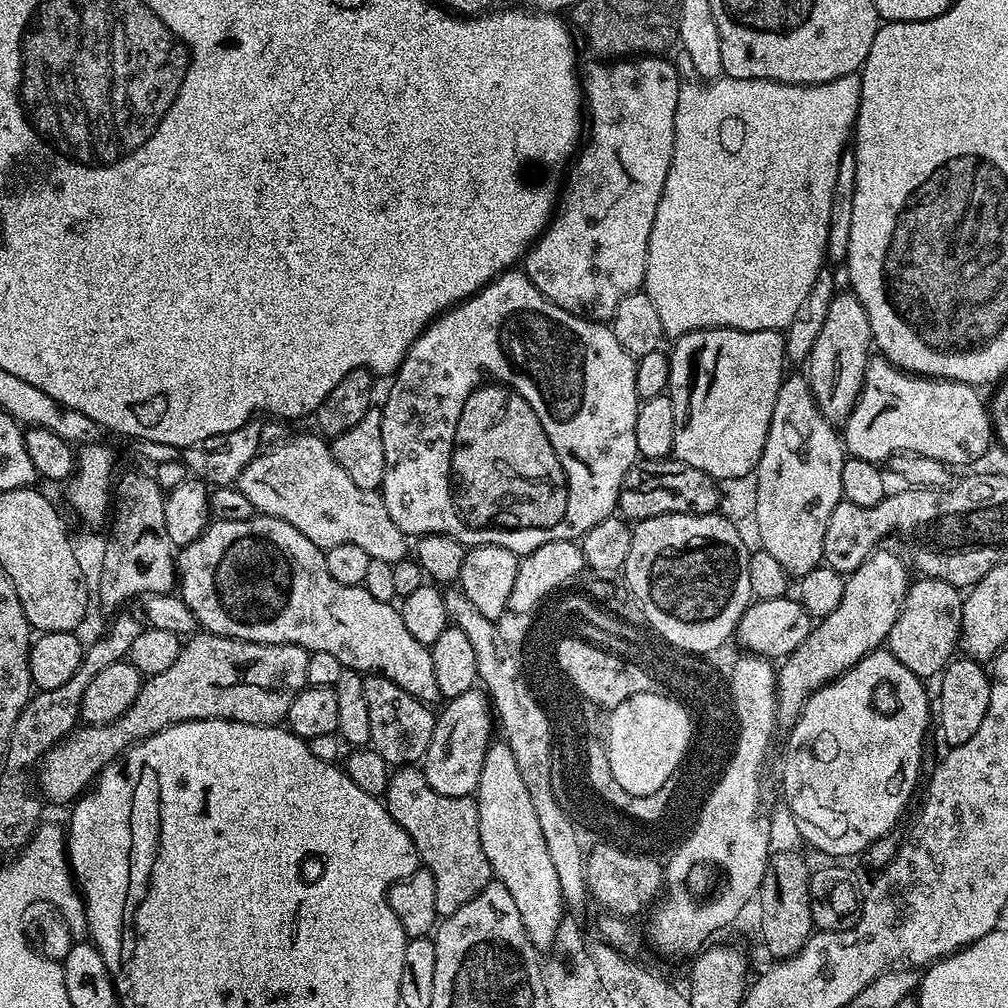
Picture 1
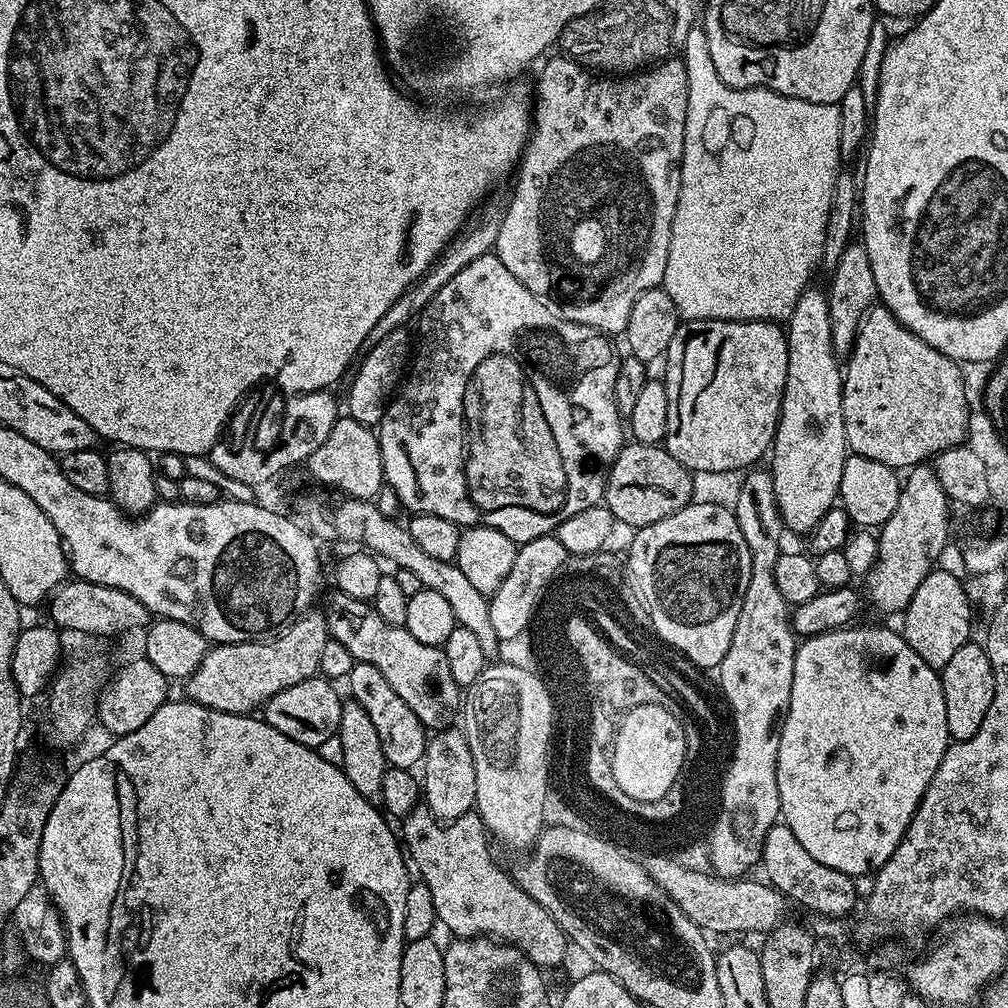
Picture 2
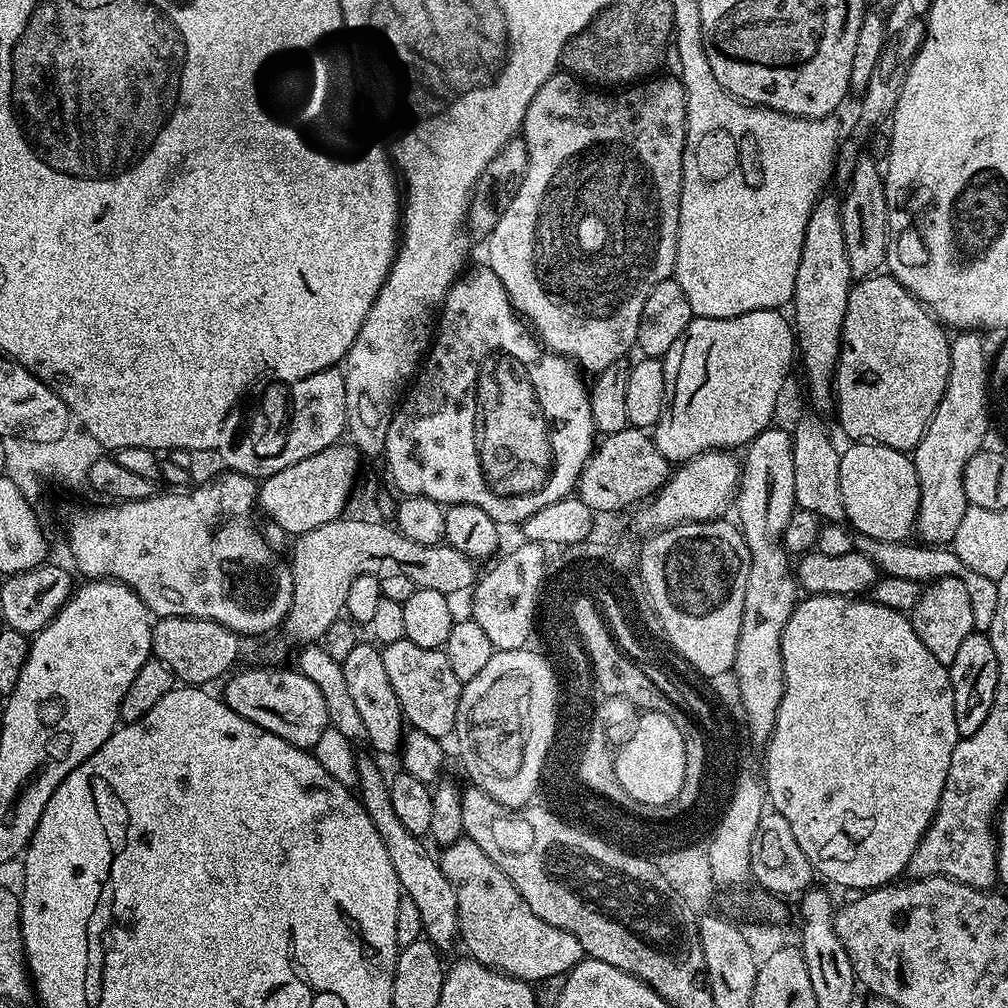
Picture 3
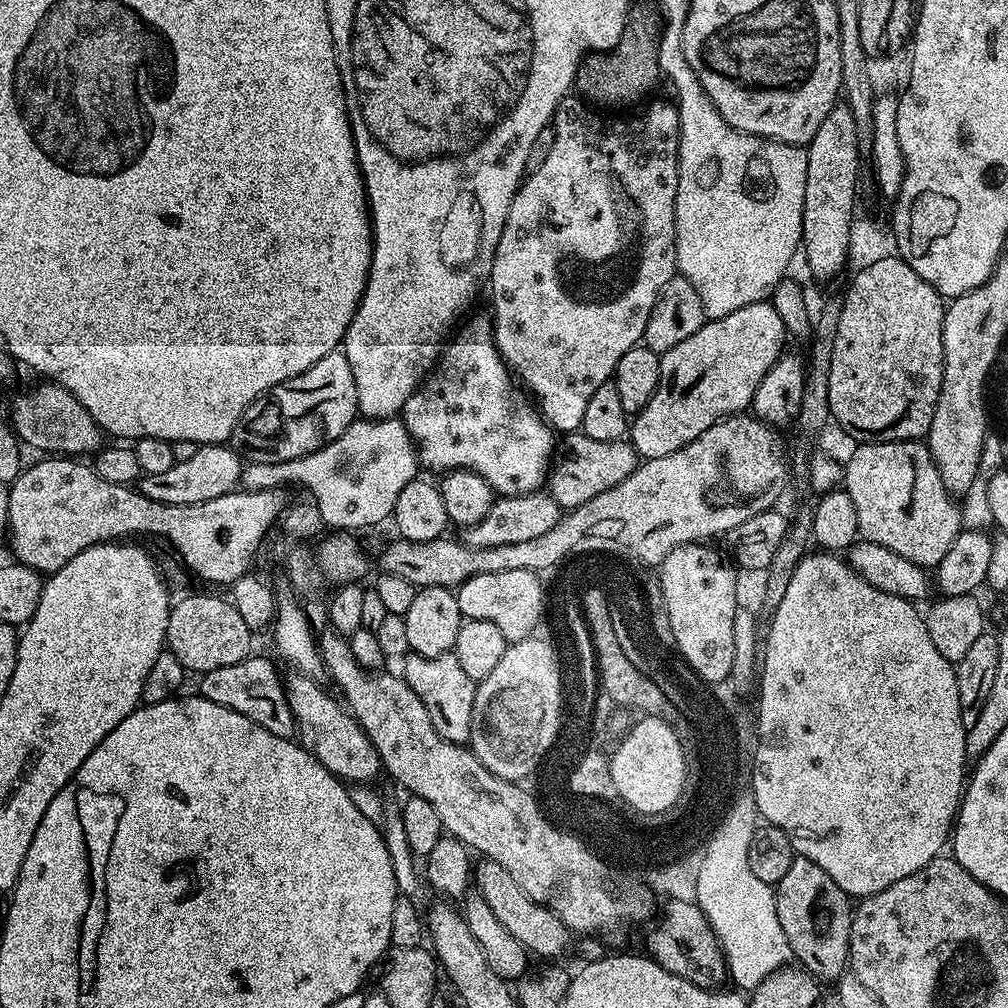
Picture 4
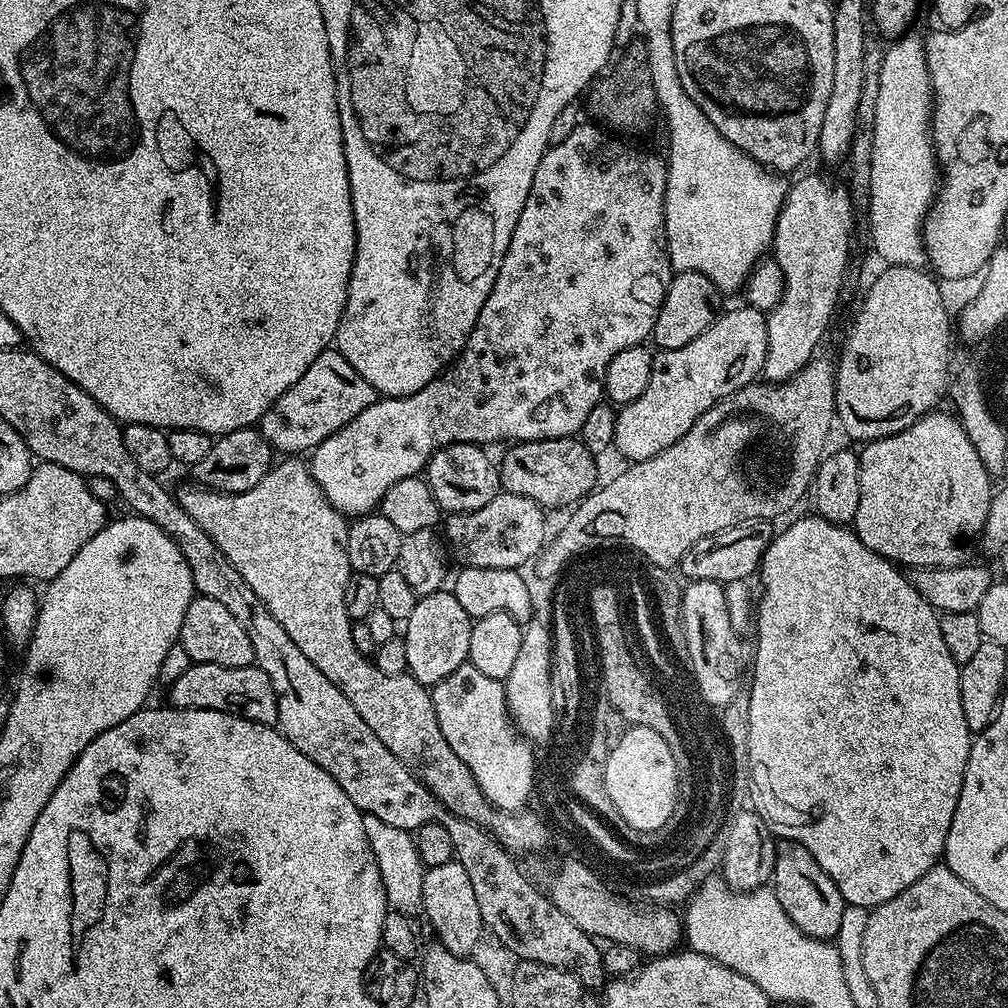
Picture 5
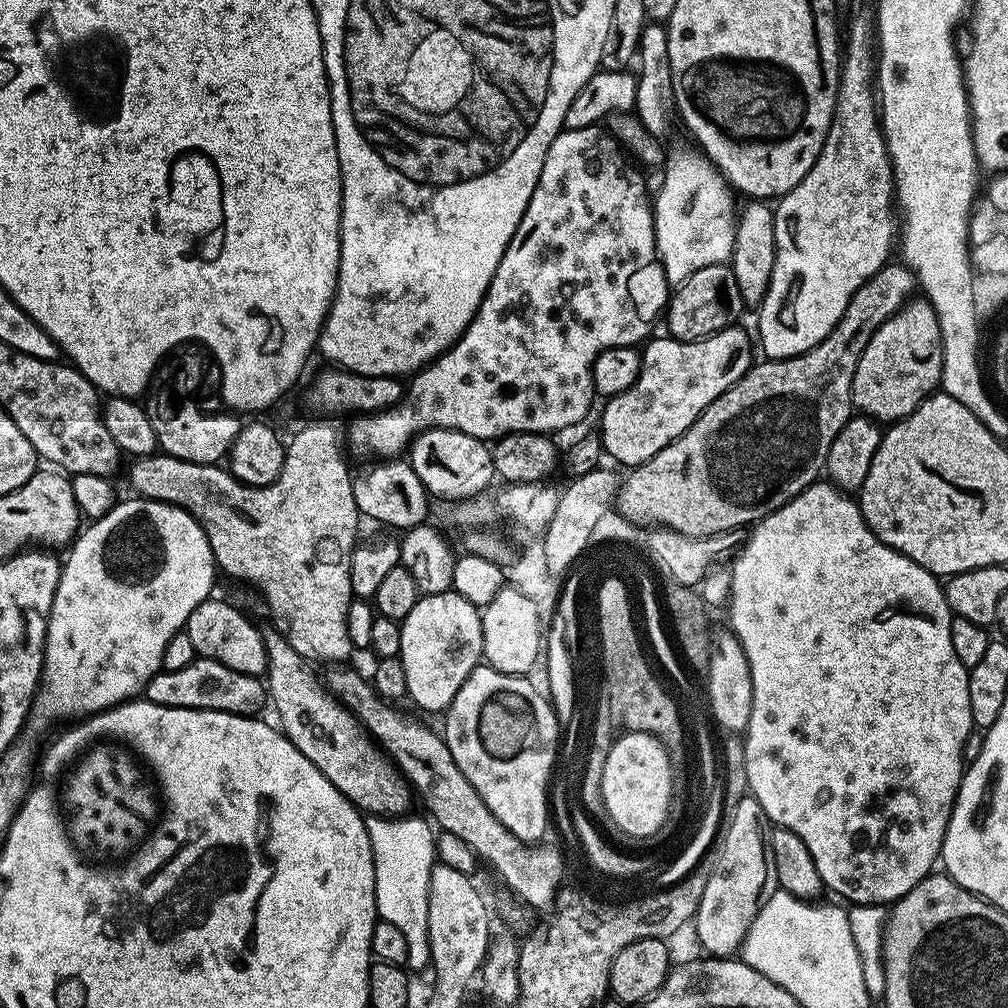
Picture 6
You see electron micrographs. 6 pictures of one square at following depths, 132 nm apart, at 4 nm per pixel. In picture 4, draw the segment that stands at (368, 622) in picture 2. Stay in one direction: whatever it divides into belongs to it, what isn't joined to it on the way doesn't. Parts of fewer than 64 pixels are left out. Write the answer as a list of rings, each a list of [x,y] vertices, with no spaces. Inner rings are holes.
[[[409,654],[403,657],[402,664],[404,664],[402,679],[408,683],[410,690],[414,690],[414,694],[426,706],[426,714],[430,714],[433,730],[444,740],[452,744],[463,745],[468,739],[472,725],[476,684],[470,678],[470,674],[462,670],[456,655],[417,656]]]

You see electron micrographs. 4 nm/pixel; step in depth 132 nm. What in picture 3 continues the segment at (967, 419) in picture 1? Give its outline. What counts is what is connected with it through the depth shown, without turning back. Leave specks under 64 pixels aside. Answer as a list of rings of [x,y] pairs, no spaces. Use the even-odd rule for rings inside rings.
[[[891,274],[866,276],[853,283],[840,331],[840,357],[834,381],[834,408],[840,411],[840,424],[849,441],[881,444],[906,453],[915,449],[948,385],[952,345],[947,334],[945,325]]]

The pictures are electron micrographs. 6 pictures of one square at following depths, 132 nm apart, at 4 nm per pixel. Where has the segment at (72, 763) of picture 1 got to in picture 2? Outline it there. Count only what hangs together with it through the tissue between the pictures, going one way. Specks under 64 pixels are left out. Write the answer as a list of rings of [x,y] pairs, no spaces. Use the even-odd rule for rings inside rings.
[[[316,611],[305,612],[300,619],[288,625],[282,634],[267,642],[209,647],[196,673],[187,677],[187,695],[196,703],[219,712],[252,714],[263,709],[268,700],[274,698],[274,694],[290,686],[298,686],[298,682],[317,675],[320,670],[318,657],[330,637],[327,615],[323,611]]]

